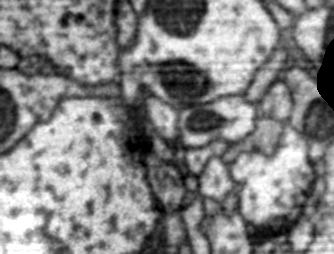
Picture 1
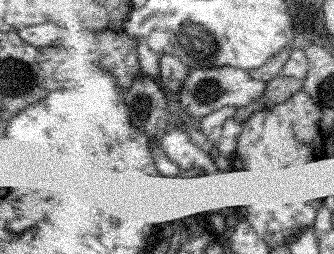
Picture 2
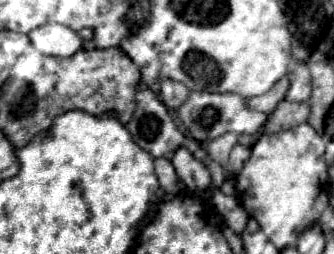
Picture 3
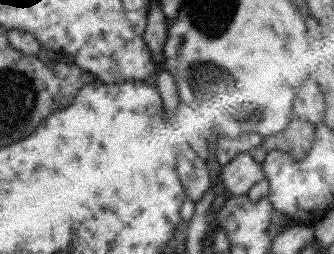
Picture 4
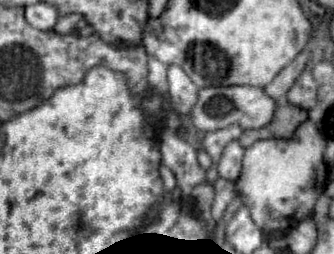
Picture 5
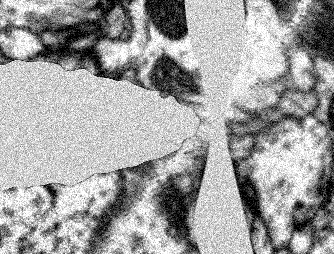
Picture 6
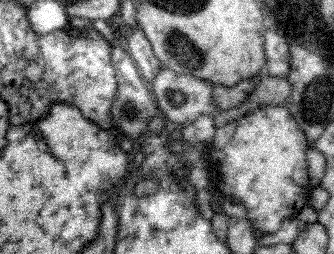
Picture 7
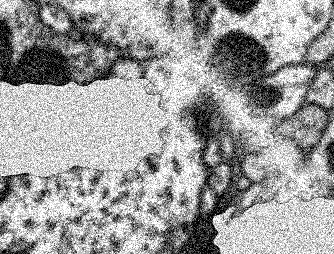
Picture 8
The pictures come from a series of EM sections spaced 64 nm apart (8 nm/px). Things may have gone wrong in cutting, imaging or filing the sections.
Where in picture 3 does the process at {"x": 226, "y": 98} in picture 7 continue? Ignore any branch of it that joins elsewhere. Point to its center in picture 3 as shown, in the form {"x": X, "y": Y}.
{"x": 267, "y": 103}

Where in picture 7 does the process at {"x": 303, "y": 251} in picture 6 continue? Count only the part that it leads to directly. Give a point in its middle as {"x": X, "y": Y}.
{"x": 290, "y": 230}

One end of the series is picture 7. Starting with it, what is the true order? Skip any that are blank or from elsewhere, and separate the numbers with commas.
7, 6, 3, 2, 5, 1, 4, 8

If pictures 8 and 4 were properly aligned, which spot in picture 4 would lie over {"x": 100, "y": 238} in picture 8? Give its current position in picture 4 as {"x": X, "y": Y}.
{"x": 80, "y": 252}

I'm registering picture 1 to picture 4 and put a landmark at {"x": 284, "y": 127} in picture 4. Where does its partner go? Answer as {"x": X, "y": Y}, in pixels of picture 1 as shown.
{"x": 254, "y": 132}

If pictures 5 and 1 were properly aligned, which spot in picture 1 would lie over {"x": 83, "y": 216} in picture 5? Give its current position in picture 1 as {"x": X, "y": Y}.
{"x": 75, "y": 250}

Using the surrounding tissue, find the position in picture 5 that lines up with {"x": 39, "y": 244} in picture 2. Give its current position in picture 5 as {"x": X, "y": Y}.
{"x": 34, "y": 208}

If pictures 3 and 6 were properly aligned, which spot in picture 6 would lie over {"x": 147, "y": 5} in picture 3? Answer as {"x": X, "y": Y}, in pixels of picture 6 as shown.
{"x": 132, "y": 10}

